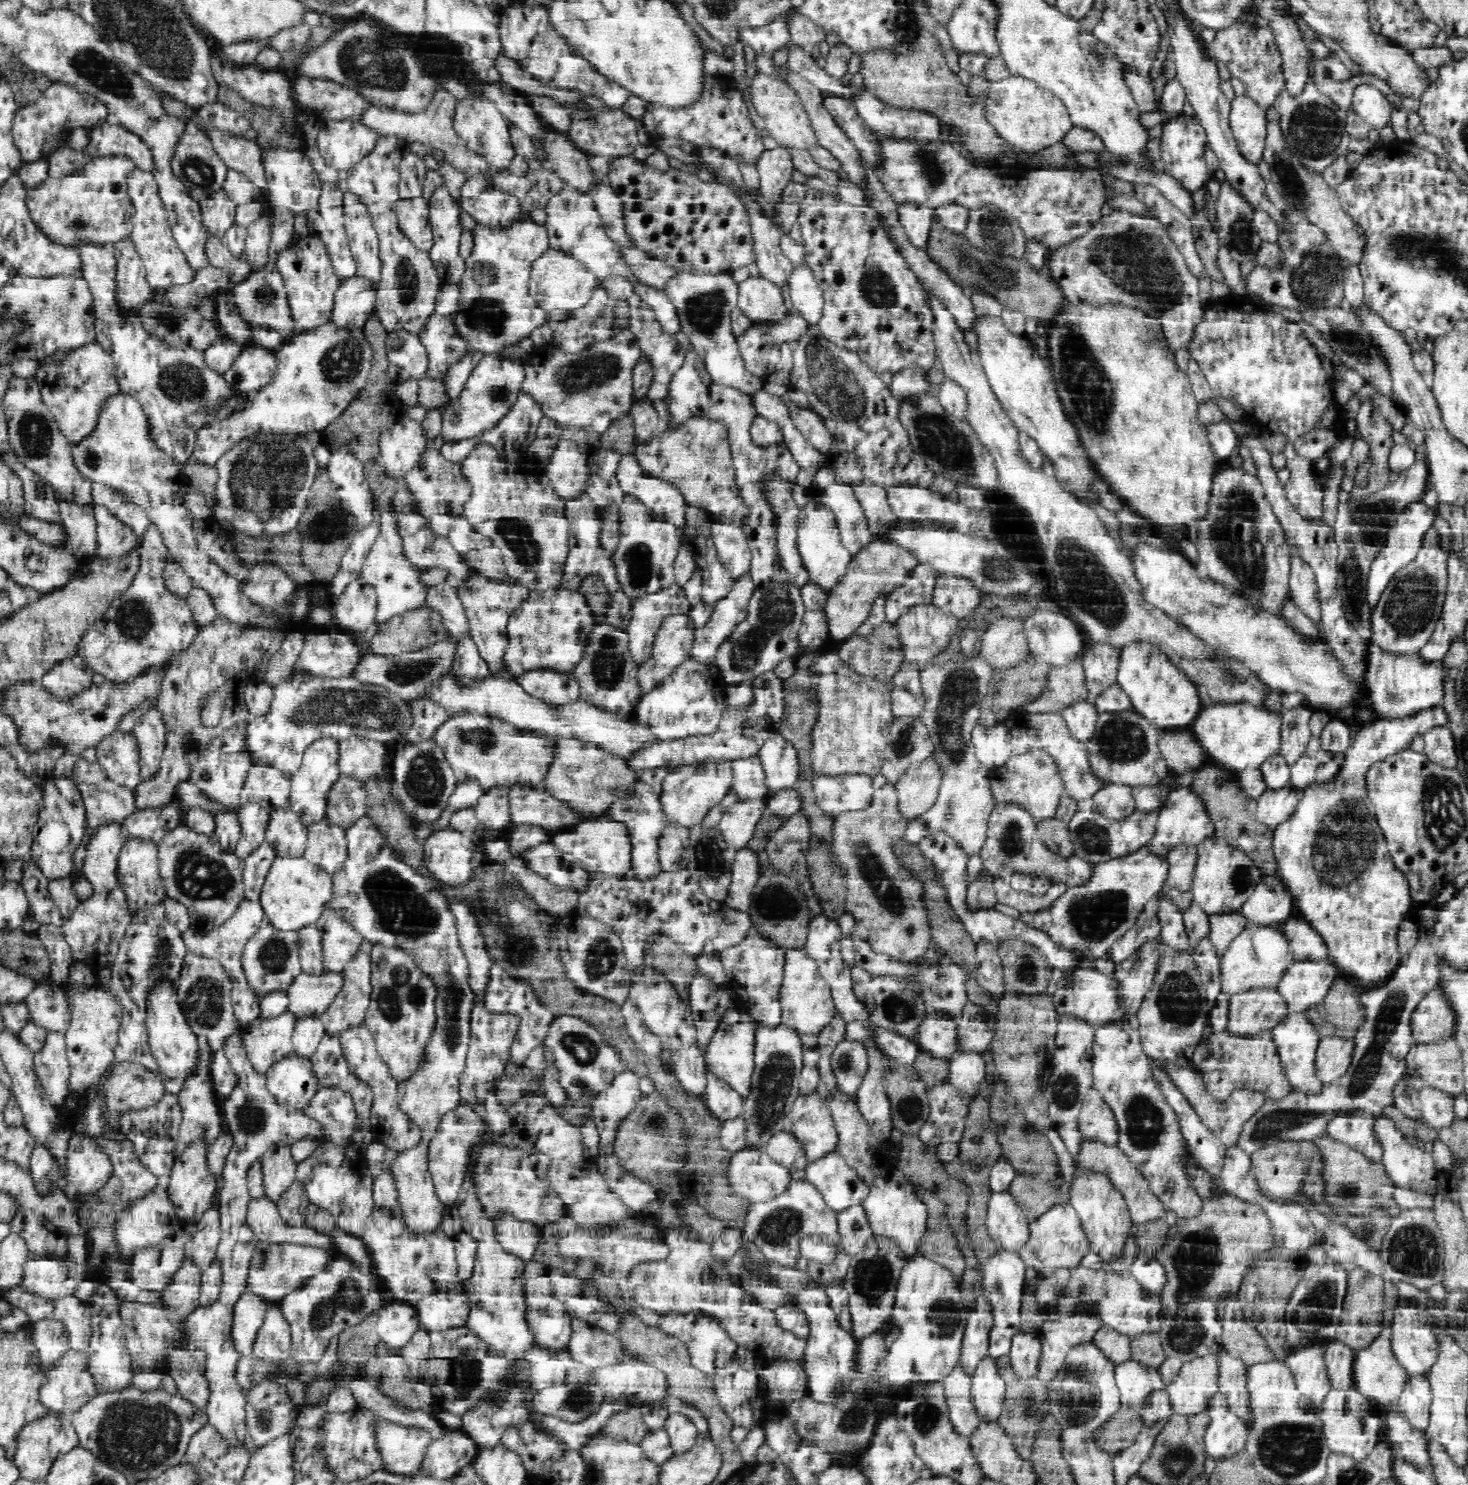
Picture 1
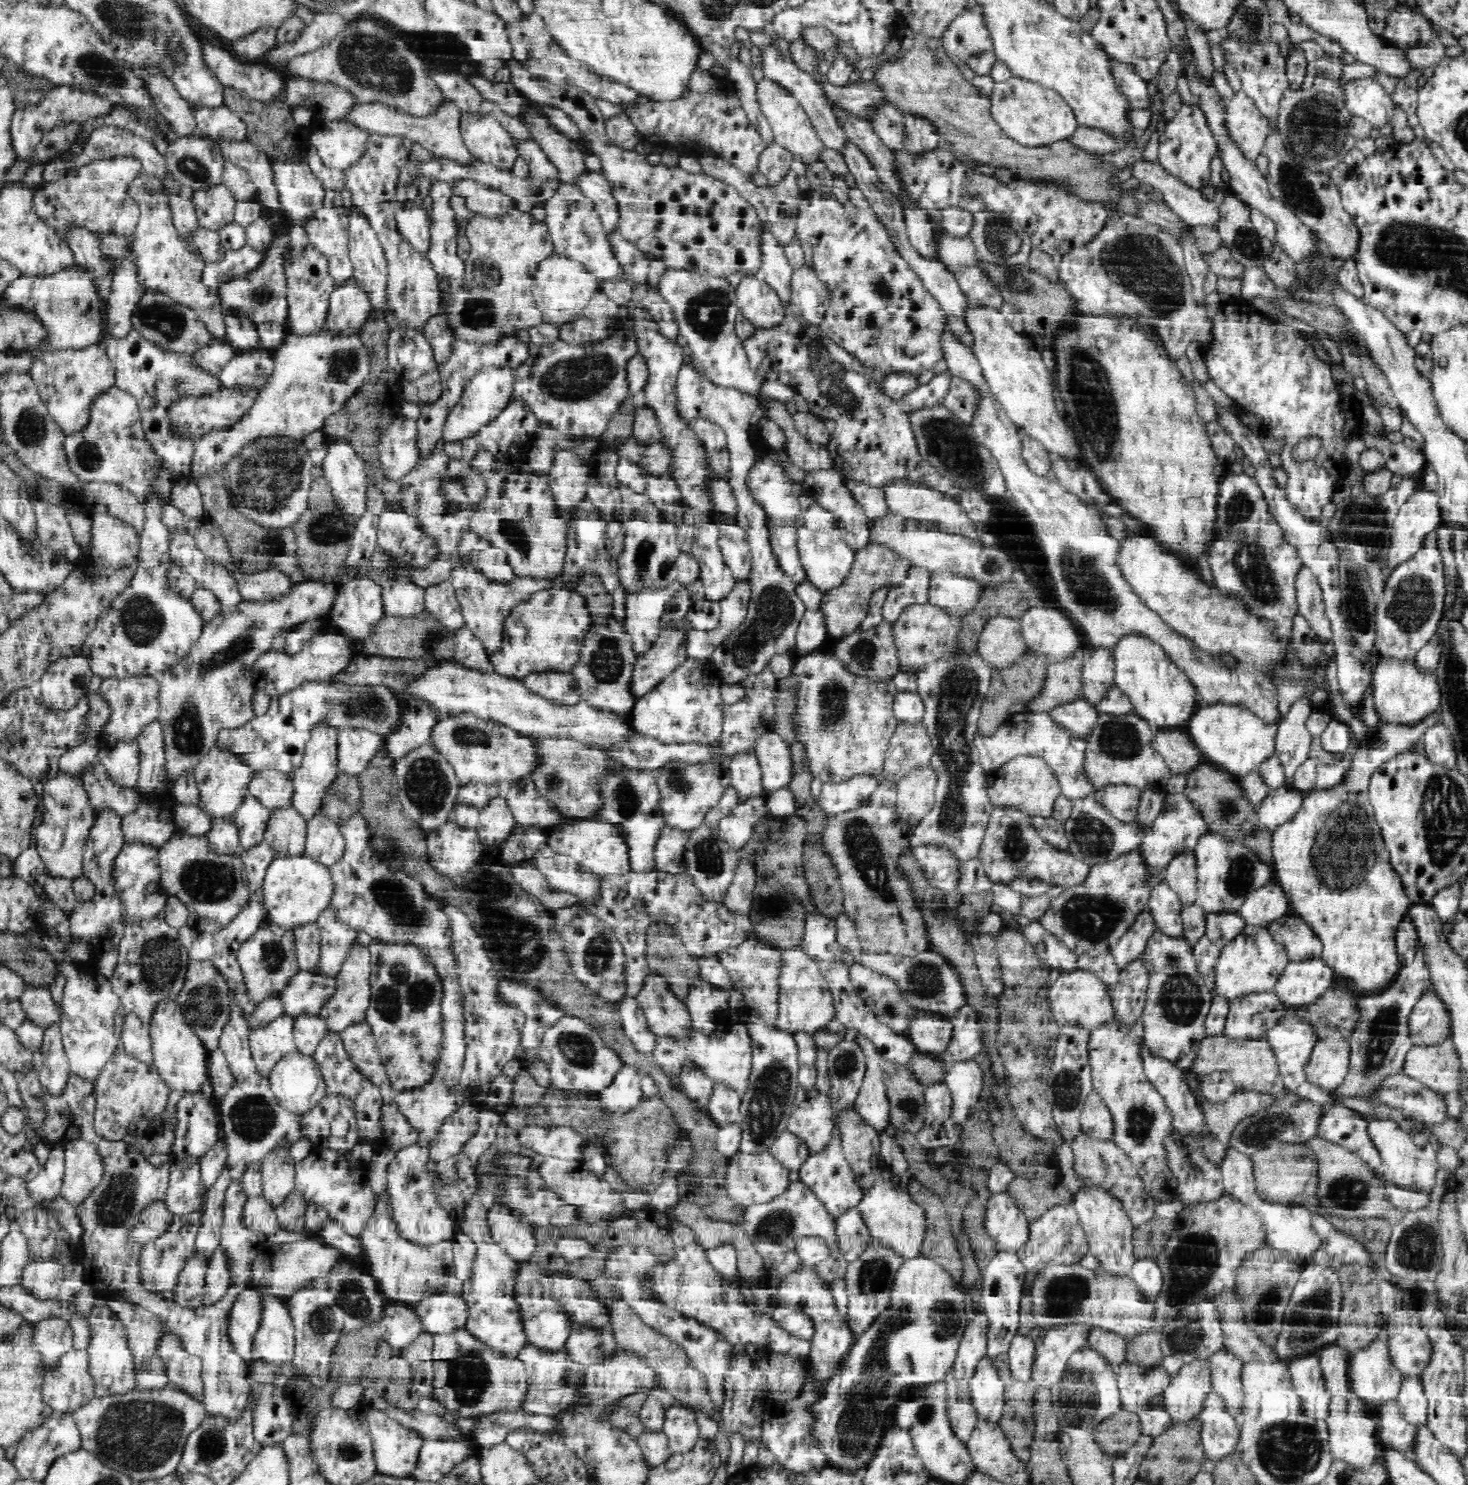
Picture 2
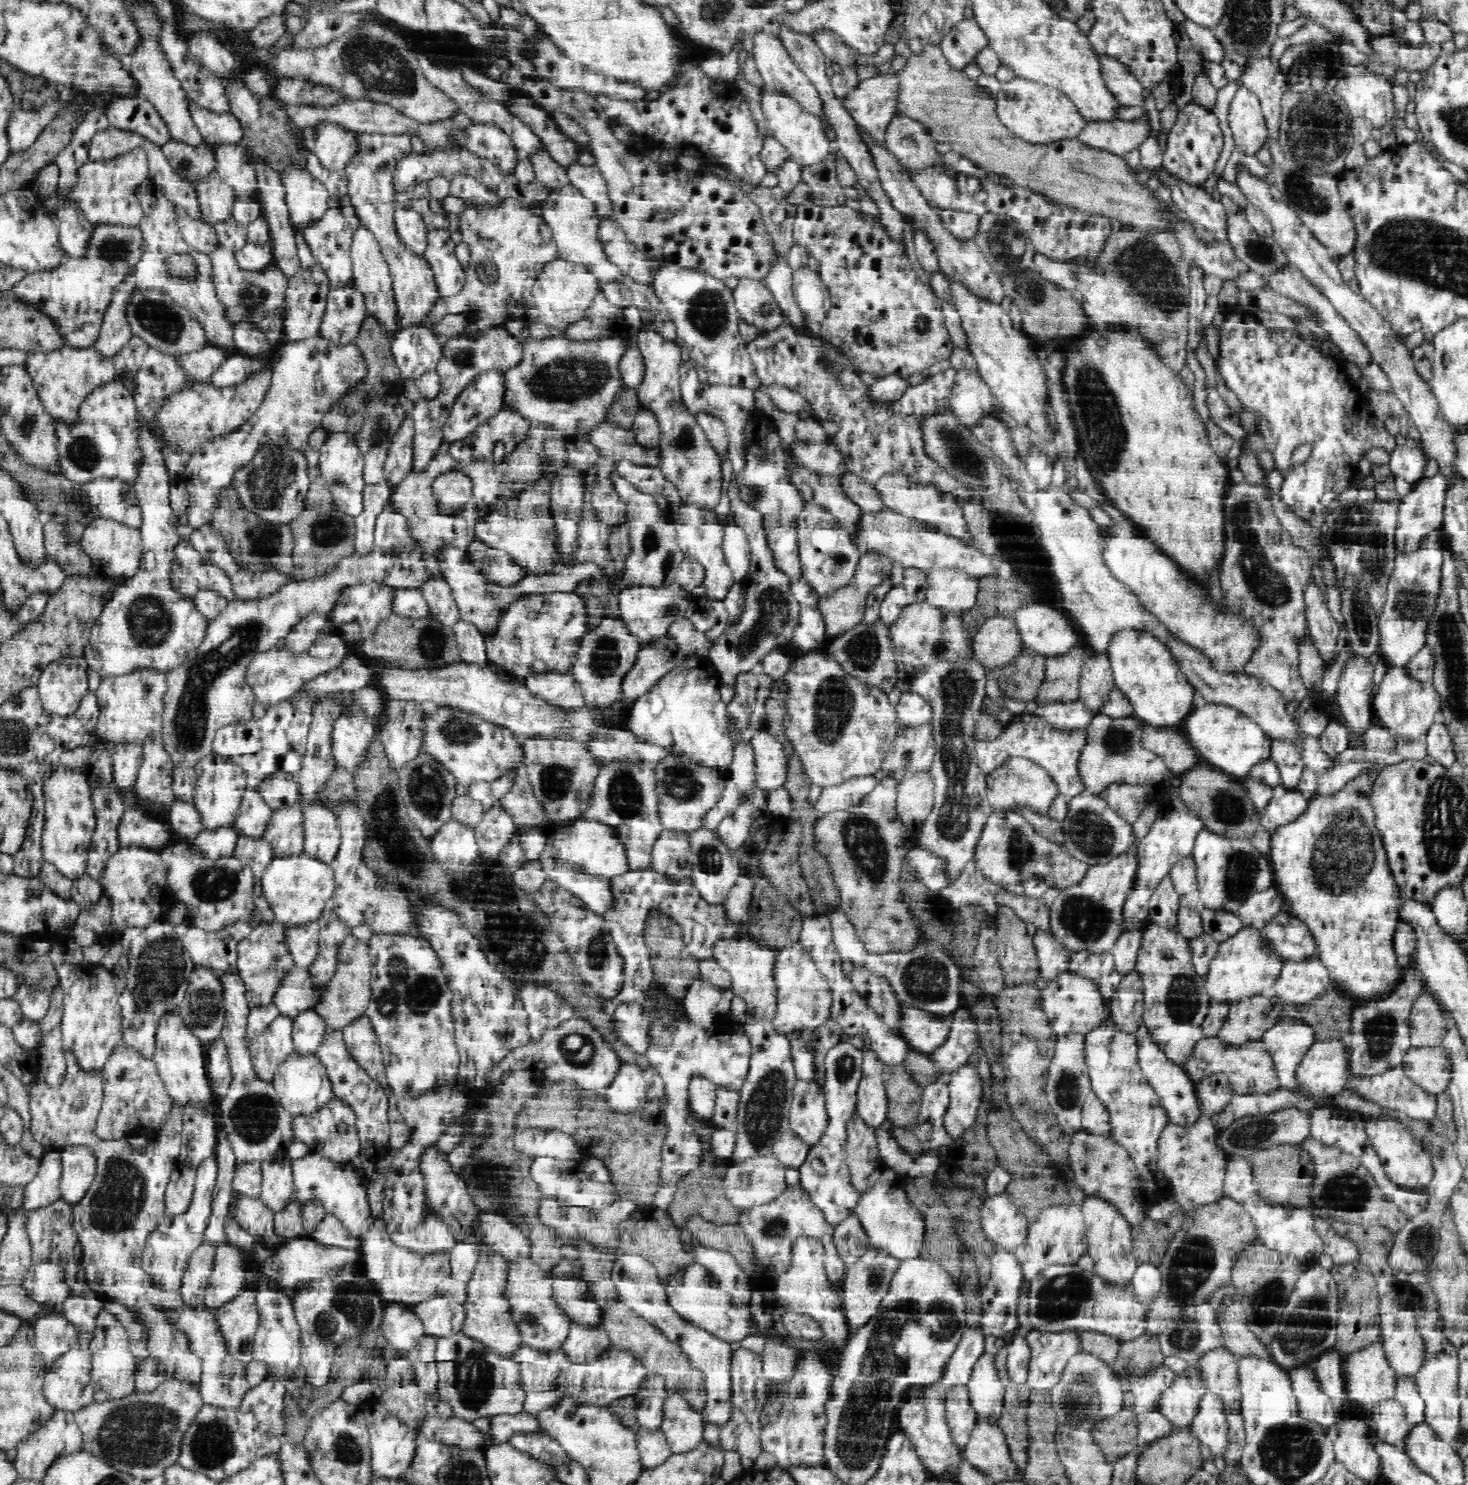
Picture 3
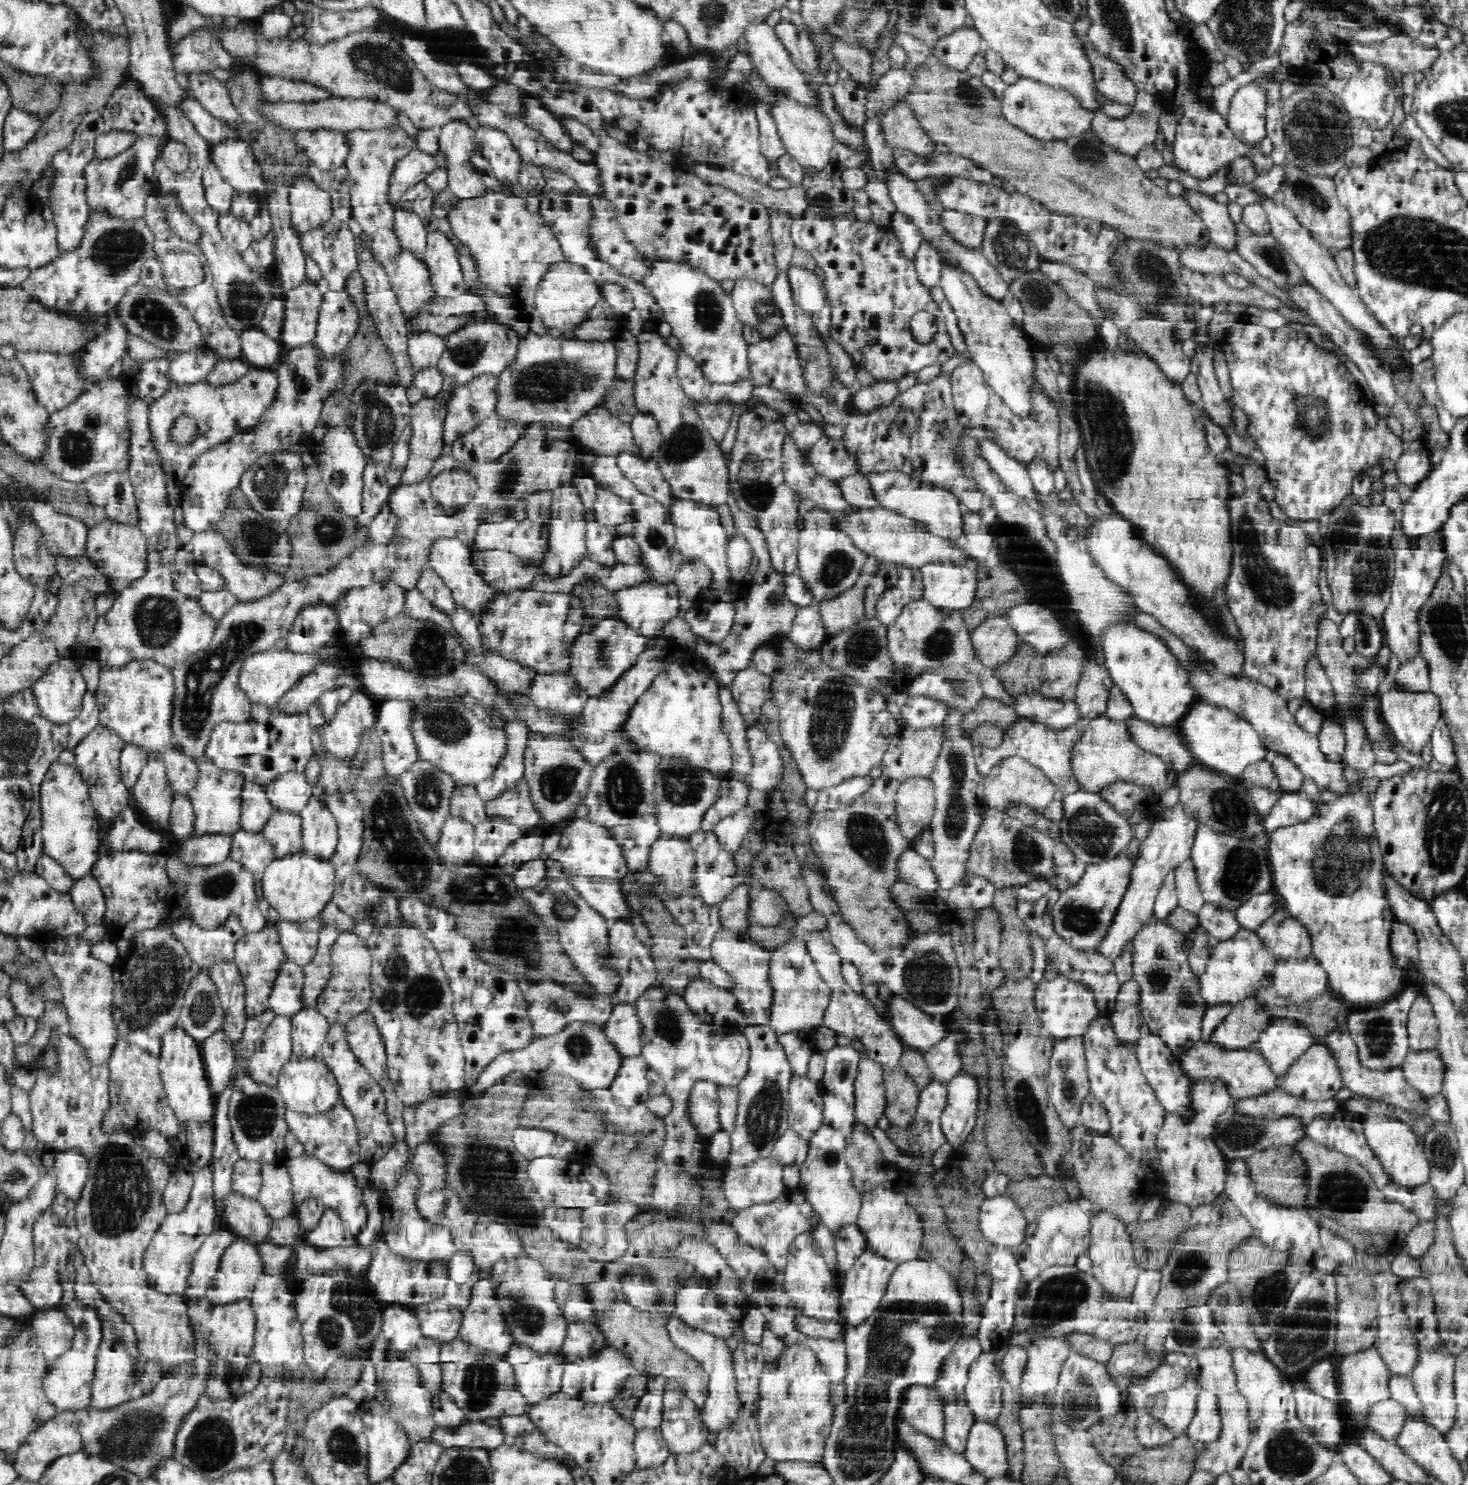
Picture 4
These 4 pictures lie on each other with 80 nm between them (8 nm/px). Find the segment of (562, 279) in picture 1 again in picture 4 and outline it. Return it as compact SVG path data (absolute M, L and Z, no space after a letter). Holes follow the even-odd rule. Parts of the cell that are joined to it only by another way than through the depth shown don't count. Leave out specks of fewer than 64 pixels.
M570 262L552 264L537 289L534 309L542 315L547 329L554 334L574 333L589 319L590 310L603 298L601 288L584 268Z

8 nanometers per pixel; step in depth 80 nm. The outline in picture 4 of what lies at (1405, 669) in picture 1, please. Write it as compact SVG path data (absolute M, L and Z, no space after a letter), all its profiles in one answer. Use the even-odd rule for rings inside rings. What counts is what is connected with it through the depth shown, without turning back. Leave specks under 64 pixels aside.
M1392 682L1390 690L1379 694L1381 702L1382 719L1386 721L1394 738L1414 755L1422 754L1422 750L1431 743L1434 728L1441 719L1441 707L1438 697L1431 692L1410 694L1397 689Z

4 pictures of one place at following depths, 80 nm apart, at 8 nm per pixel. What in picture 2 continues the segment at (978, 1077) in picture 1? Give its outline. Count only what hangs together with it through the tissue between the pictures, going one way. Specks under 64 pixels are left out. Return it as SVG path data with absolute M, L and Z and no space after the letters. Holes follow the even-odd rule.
M975 1059L944 1064L945 1080L951 1090L951 1123L962 1127L972 1116L972 1108L982 1092L983 1072Z

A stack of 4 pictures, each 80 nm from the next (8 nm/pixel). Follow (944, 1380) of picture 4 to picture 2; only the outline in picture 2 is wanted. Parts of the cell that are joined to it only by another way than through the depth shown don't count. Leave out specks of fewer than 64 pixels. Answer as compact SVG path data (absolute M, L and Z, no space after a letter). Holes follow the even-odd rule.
M983 1314L975 1317L976 1320L964 1330L962 1342L959 1343L956 1360L949 1373L954 1380L968 1382L978 1362L987 1357L988 1321Z

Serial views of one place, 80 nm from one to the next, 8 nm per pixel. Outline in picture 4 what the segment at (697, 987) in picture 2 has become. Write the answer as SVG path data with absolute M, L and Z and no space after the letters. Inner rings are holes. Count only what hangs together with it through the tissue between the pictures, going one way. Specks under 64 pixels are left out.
M700 976L687 986L683 997L703 1023L714 1024L719 1018L730 1018L732 1028L742 1032L748 1025L729 989L708 984Z

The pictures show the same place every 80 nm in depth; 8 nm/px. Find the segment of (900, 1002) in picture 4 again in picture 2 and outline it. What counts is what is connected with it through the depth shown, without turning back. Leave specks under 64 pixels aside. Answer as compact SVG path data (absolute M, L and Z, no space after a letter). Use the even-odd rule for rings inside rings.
M916 1009L904 1035L910 1039L918 1052L935 1056L945 1049L952 1031L951 1017L936 1018L921 1009Z

